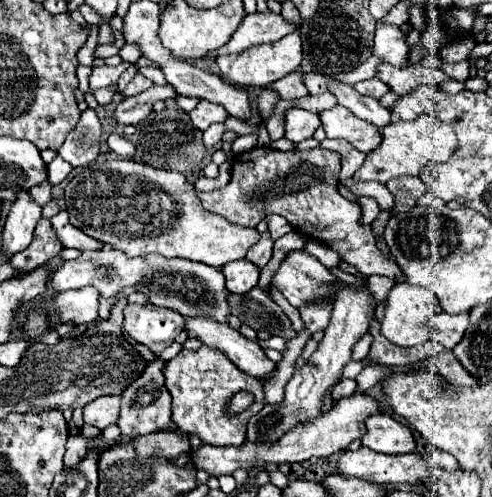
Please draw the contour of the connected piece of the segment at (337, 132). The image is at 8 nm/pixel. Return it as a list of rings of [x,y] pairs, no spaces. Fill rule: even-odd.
[[[335,105],[333,109],[323,111],[319,117],[321,117],[321,125],[323,125],[327,137],[345,139],[365,155],[371,153],[381,143],[379,129],[373,127],[371,123],[359,119],[357,115],[347,111],[347,107],[343,107],[343,105]]]

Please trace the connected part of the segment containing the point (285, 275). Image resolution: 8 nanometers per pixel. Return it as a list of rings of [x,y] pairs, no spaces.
[[[291,251],[279,263],[269,285],[271,289],[281,291],[293,307],[301,307],[303,303],[321,299],[327,293],[323,289],[327,281],[335,283],[335,291],[339,289],[339,281],[315,257],[305,251]]]

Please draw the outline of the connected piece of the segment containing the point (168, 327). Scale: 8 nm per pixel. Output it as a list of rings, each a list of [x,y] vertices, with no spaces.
[[[129,303],[123,309],[123,315],[123,331],[137,343],[149,347],[155,355],[159,355],[167,345],[173,343],[173,339],[183,331],[185,323],[183,315],[171,309],[155,307],[151,303]]]

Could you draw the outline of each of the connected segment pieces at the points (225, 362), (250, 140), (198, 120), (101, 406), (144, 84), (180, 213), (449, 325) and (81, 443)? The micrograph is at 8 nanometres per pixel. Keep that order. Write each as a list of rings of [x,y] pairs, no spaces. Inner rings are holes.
[[[199,347],[197,351],[183,349],[171,361],[167,361],[165,369],[165,387],[173,397],[173,423],[187,433],[197,435],[203,443],[215,447],[237,447],[245,441],[245,425],[251,415],[259,413],[265,405],[265,395],[261,381],[239,371],[221,351],[211,347]],[[237,391],[251,391],[255,395],[255,403],[237,417],[225,417],[225,401]]]
[[[249,134],[245,136],[239,136],[232,144],[232,151],[235,155],[251,150],[257,146],[257,135]]]
[[[199,99],[197,107],[189,113],[191,121],[195,123],[197,129],[205,131],[211,123],[217,123],[217,121],[225,121],[227,119],[227,111],[225,107],[219,107],[217,103],[211,103],[211,101],[205,101],[205,99]]]
[[[109,395],[109,397],[99,397],[91,401],[87,407],[83,407],[83,419],[85,423],[97,427],[103,431],[111,423],[117,423],[119,419],[119,395]]]
[[[135,75],[133,81],[127,85],[127,89],[123,91],[123,95],[125,95],[125,97],[131,97],[131,95],[137,95],[137,93],[147,91],[147,89],[153,87],[153,85],[155,85],[155,83],[153,83],[151,79],[145,79],[143,75]]]
[[[111,159],[101,161],[101,169],[97,163],[77,169],[67,183],[65,201],[73,227],[131,257],[157,253],[223,267],[229,261],[243,259],[247,249],[259,241],[255,229],[233,225],[203,209],[195,185],[181,173],[155,169],[147,163]]]
[[[441,311],[439,315],[433,317],[435,341],[447,349],[453,349],[459,343],[459,339],[463,339],[467,327],[469,327],[469,313],[451,315]]]
[[[71,435],[67,439],[67,453],[65,453],[65,467],[73,467],[83,459],[87,453],[87,443],[81,435]]]

